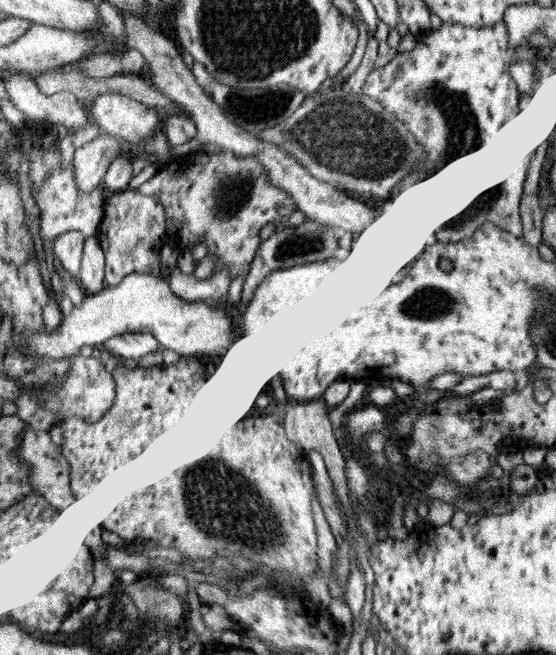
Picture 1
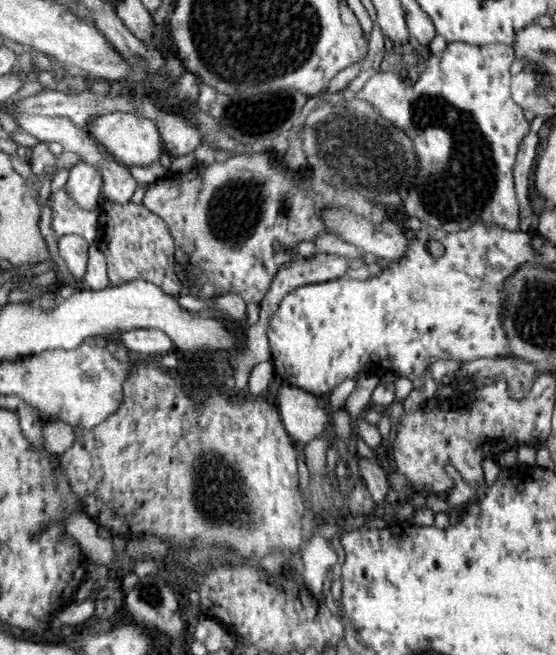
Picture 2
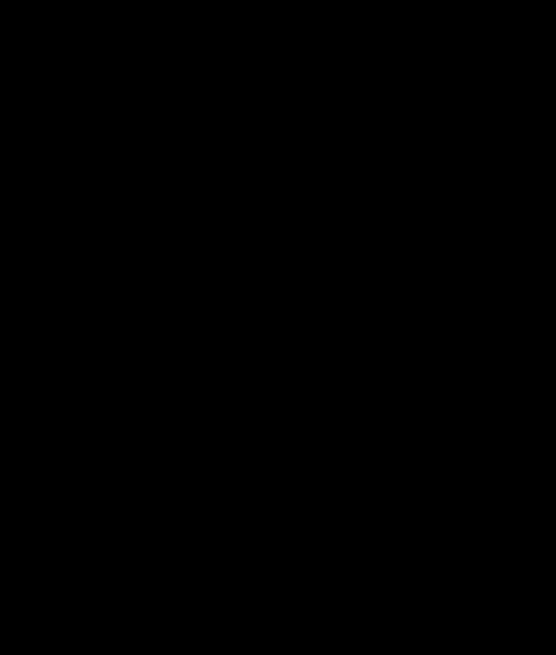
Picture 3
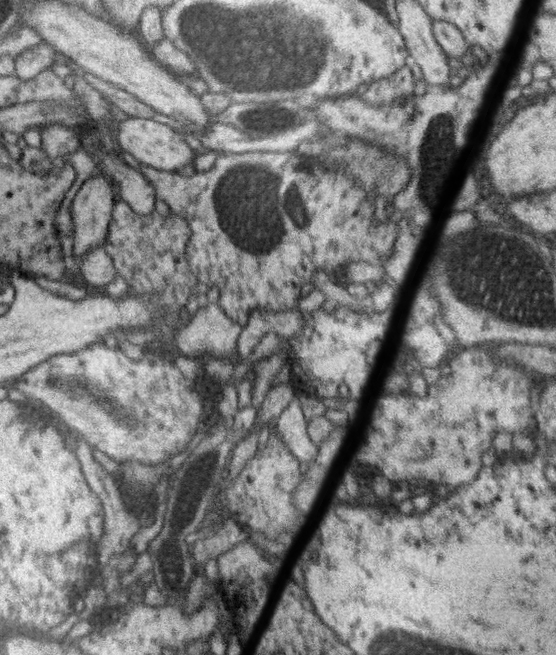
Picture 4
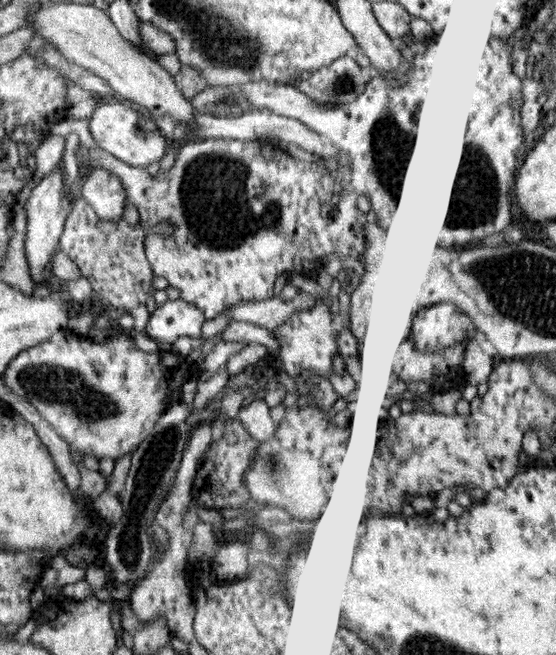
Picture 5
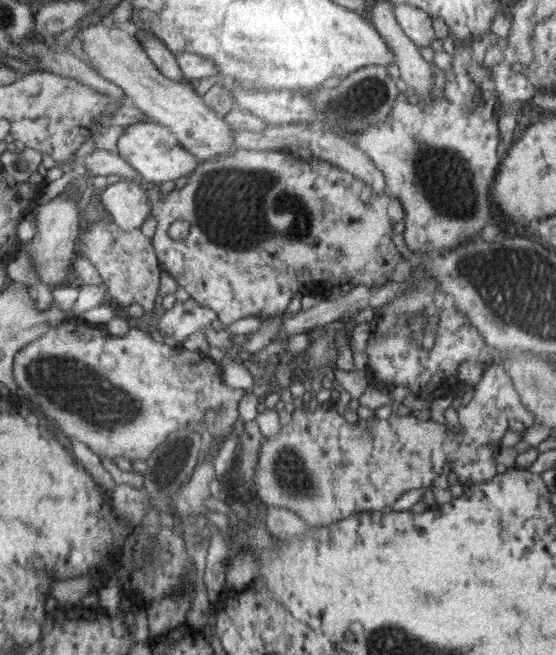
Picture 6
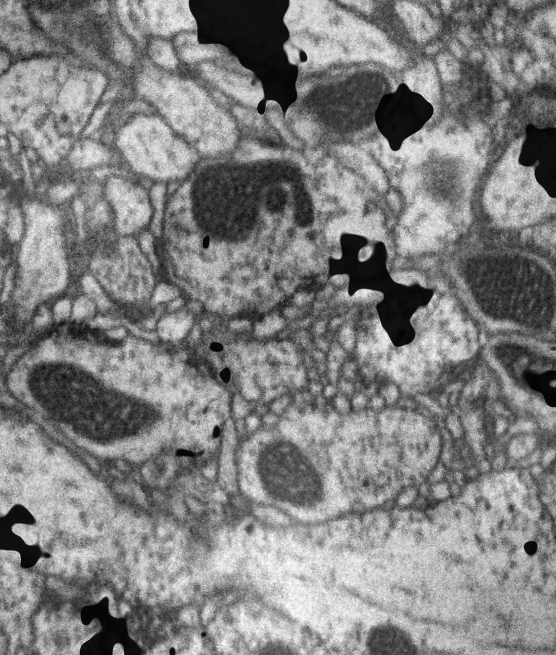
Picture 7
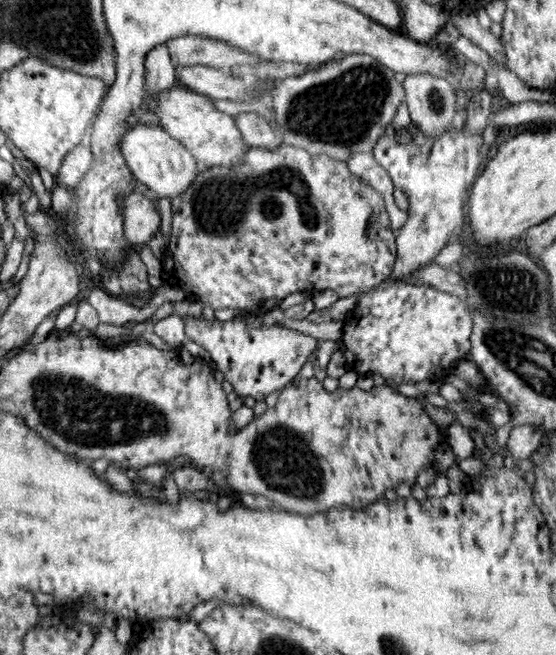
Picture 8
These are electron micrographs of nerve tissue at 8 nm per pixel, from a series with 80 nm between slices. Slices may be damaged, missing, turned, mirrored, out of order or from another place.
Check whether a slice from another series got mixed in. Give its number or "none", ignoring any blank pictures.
none

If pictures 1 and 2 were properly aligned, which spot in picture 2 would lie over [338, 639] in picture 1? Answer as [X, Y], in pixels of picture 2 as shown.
[315, 621]

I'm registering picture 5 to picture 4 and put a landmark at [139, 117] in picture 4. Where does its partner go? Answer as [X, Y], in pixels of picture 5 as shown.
[109, 103]

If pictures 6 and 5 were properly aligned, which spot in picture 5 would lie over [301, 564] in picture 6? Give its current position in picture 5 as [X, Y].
[282, 558]

